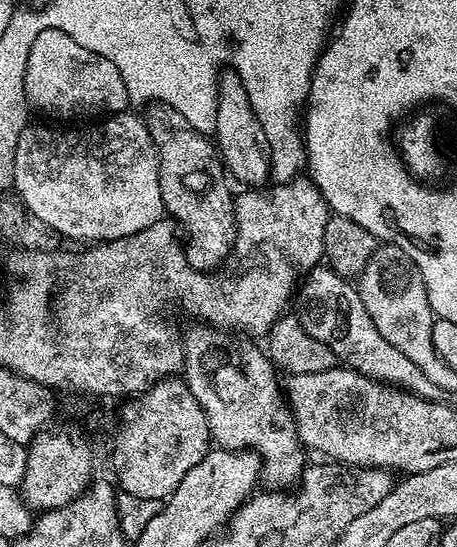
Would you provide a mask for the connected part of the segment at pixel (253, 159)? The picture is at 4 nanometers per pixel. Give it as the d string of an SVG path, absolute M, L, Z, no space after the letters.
M230 68L224 69L219 75L219 95L217 96L213 141L228 175L236 183L238 183L237 181L244 182L242 184L244 187L255 188L259 186L258 182L268 181L271 173L271 160L267 137L257 116L253 114L245 86L241 84L240 77Z

